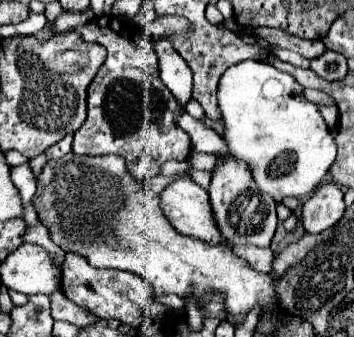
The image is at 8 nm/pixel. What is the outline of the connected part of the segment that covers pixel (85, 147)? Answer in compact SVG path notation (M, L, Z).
M96 16L88 24L78 26L76 32L86 42L96 42L96 44L104 46L108 56L88 86L88 118L74 132L72 150L76 154L88 154L88 156L118 154L126 160L126 168L128 168L130 176L134 176L134 180L138 180L138 182L142 182L146 176L148 178L158 176L160 166L166 160L186 160L190 154L190 136L176 122L178 116L182 114L182 106L160 80L158 59L154 54L154 48L150 42L146 44L136 34L136 24L122 20L122 18L114 18L114 16Z

